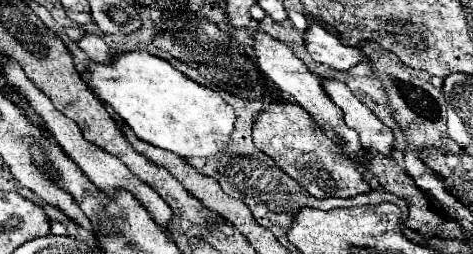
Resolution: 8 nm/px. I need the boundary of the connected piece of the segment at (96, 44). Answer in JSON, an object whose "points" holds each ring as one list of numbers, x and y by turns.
{"points":[[85,32,79,40,77,40,79,48,95,62,109,62,109,58,113,58,109,46,103,42,101,36,97,34,91,34,91,32]]}

